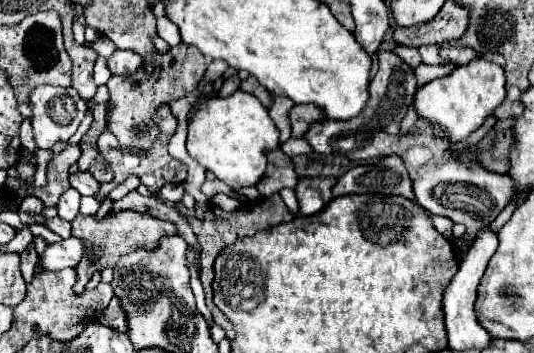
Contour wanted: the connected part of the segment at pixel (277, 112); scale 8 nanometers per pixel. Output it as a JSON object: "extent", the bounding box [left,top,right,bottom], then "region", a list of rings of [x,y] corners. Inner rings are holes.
{"extent":[269,97,295,145],"region":[[[273,97],[273,107],[269,109],[269,115],[271,119],[275,121],[277,129],[281,131],[281,145],[287,141],[287,127],[289,127],[289,109],[293,107],[295,103],[291,99],[285,99],[285,97]]]}

